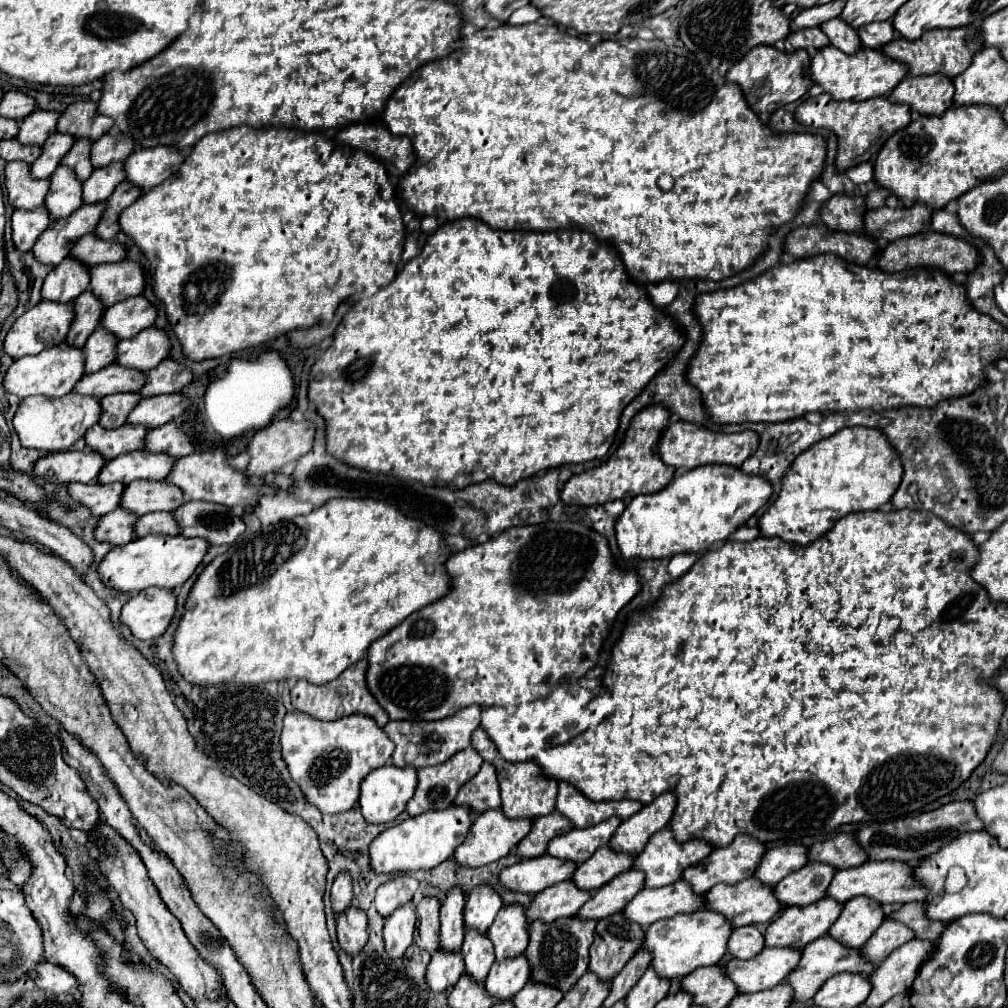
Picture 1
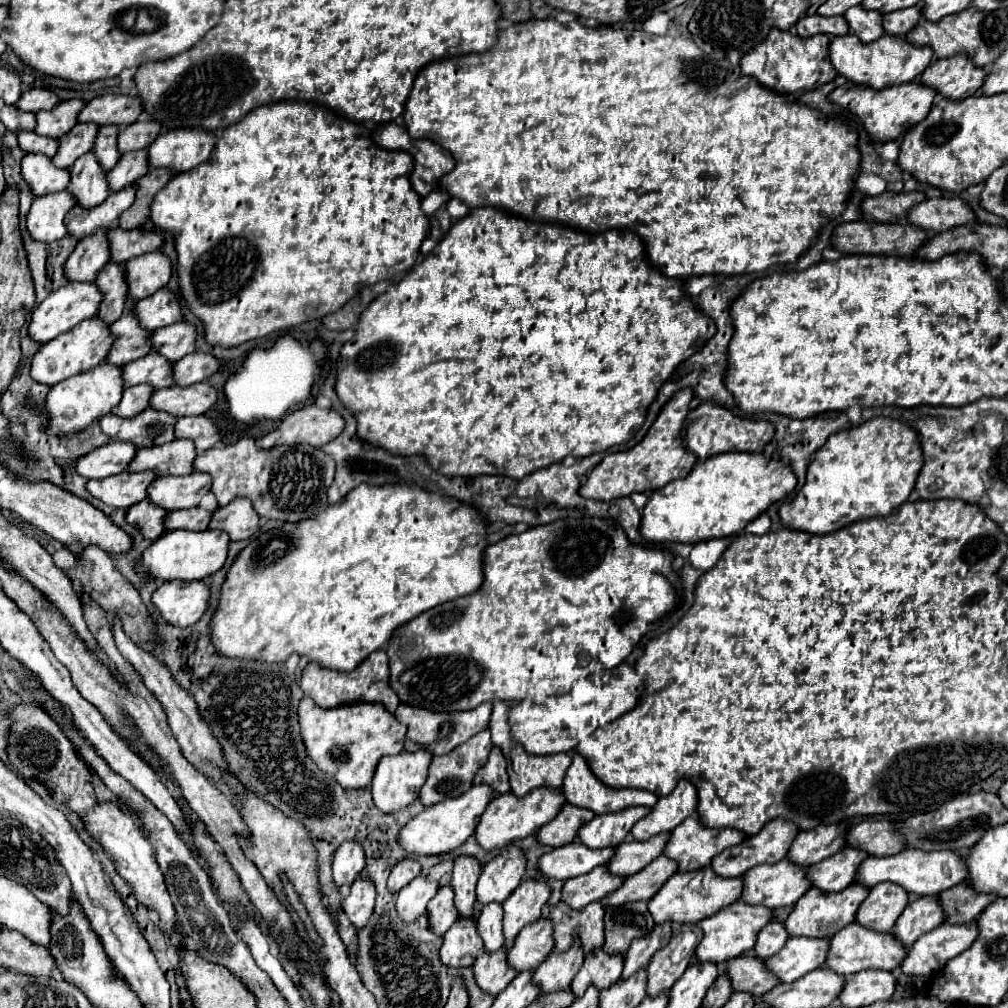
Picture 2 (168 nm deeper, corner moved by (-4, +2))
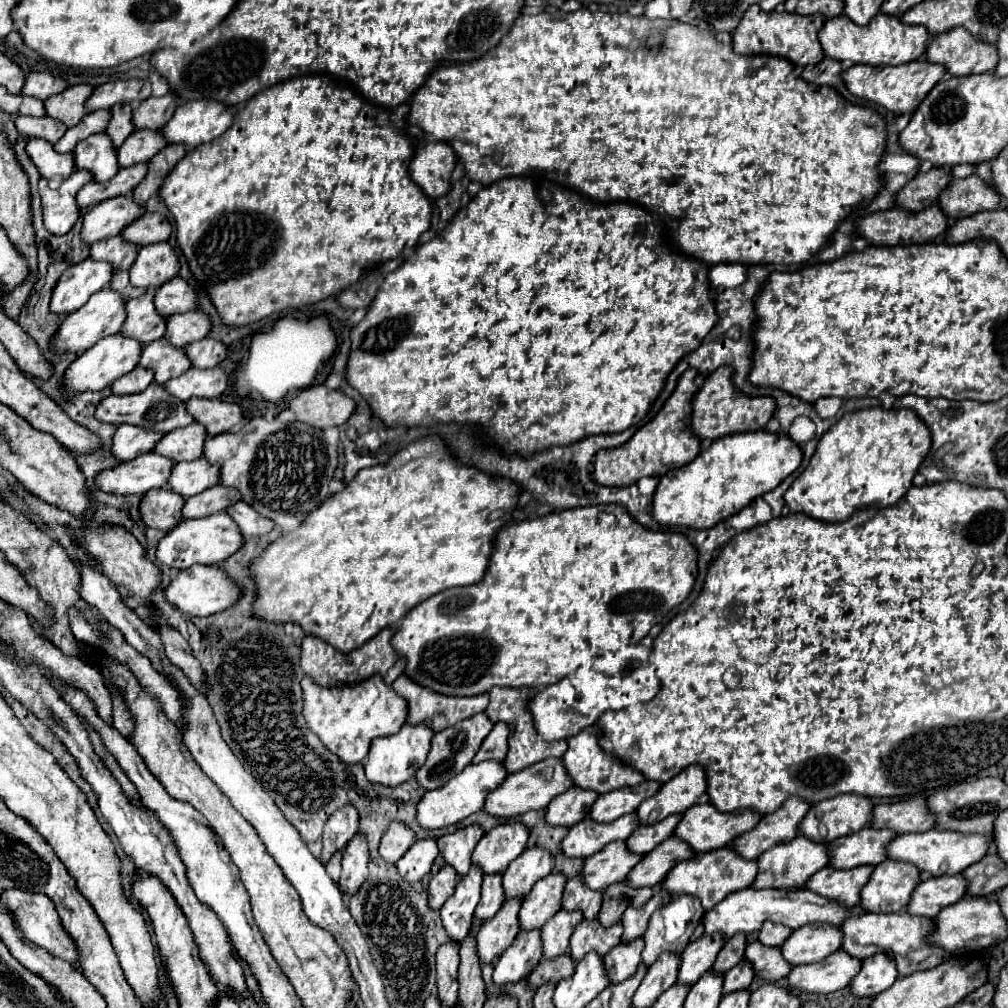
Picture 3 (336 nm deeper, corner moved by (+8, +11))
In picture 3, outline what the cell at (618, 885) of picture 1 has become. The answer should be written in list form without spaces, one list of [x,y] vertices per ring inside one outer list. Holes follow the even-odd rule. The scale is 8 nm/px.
[[[669,838],[637,862],[637,866],[627,874],[625,884],[633,884],[635,888],[639,888],[639,886],[651,886],[653,888],[667,876],[667,872],[677,862],[687,860],[691,856],[695,856],[695,854],[689,850],[689,846],[685,842]]]

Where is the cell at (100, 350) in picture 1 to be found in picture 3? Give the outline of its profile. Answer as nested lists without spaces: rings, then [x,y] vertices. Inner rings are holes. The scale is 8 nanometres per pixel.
[[[151,292],[143,294],[141,298],[129,300],[125,304],[125,310],[127,310],[127,320],[121,328],[121,336],[133,338],[141,344],[149,344],[165,334],[165,318],[157,314]]]

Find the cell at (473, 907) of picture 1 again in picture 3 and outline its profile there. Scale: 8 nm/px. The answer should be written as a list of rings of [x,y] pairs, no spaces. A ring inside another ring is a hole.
[[[507,822],[491,832],[483,834],[475,852],[473,852],[473,866],[481,868],[483,876],[503,874],[505,868],[527,848],[529,832],[519,822]]]

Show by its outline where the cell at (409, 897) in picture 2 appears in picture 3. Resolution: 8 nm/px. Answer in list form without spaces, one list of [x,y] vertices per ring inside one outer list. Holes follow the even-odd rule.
[[[433,838],[427,840],[417,840],[407,854],[397,862],[397,870],[401,880],[405,880],[407,884],[415,884],[415,882],[423,882],[433,866],[433,860],[437,858],[439,850]]]

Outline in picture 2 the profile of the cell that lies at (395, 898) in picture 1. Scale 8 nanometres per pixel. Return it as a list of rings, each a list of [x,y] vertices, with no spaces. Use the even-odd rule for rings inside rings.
[[[403,859],[399,861],[389,875],[389,889],[393,889],[393,893],[397,893],[399,889],[403,889],[413,877],[417,877],[421,873],[421,863],[417,859]]]

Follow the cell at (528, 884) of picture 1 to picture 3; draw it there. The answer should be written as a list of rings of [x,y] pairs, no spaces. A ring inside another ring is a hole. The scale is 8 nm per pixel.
[[[635,812],[621,816],[613,824],[595,824],[593,820],[585,818],[569,828],[567,836],[561,840],[561,850],[567,858],[587,858],[609,842],[627,840],[637,826],[639,822]]]

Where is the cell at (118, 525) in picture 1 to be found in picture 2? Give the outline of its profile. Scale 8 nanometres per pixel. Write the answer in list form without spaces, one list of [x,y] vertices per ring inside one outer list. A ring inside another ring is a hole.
[[[145,499],[145,501],[129,507],[127,523],[139,527],[147,539],[157,541],[167,531],[163,525],[165,515],[167,515],[167,509],[161,509],[159,505]]]

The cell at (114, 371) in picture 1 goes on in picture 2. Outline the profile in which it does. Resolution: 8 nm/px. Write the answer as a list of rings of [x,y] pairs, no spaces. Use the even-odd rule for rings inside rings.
[[[151,353],[149,357],[141,357],[141,359],[125,365],[123,379],[125,379],[127,387],[139,385],[139,383],[149,383],[155,389],[175,385],[173,365],[171,365],[171,361],[165,361],[165,357],[159,353]]]

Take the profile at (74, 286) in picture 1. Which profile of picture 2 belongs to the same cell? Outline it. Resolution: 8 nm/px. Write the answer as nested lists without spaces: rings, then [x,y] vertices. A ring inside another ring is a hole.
[[[113,227],[97,229],[95,233],[79,241],[79,245],[75,247],[65,265],[65,275],[69,281],[85,281],[85,283],[95,281],[95,275],[111,259],[109,237],[107,237],[111,229]]]

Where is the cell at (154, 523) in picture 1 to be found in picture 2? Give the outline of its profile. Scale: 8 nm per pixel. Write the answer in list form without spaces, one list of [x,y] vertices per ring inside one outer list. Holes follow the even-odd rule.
[[[193,507],[193,509],[179,509],[171,511],[165,517],[165,527],[169,531],[175,529],[189,529],[189,531],[205,531],[209,527],[213,511],[207,511],[203,507]]]

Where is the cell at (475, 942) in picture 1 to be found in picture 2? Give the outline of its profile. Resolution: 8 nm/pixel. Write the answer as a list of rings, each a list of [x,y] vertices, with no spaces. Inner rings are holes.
[[[495,901],[485,905],[477,917],[477,929],[485,941],[485,951],[493,953],[503,947],[505,939],[503,939],[501,925],[503,925],[503,905]]]

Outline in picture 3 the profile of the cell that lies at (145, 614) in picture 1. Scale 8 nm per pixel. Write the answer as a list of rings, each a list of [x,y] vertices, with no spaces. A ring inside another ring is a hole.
[[[191,566],[187,570],[177,572],[177,576],[169,582],[169,586],[165,588],[165,598],[167,602],[189,616],[209,616],[215,612],[221,612],[225,608],[229,608],[231,604],[235,604],[239,596],[239,588],[229,580],[229,576],[225,572],[219,570],[219,566]]]

